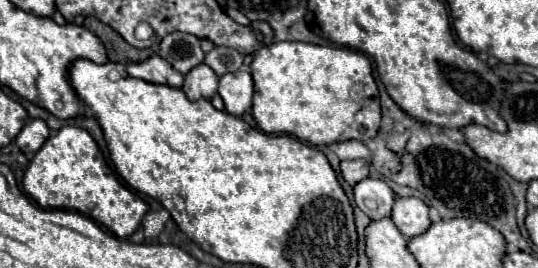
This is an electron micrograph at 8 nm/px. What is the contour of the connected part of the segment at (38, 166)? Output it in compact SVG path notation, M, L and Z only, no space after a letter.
M70 124L62 126L36 152L24 174L22 186L40 207L82 212L120 238L130 236L148 210L146 202L118 180L92 136L84 128Z

